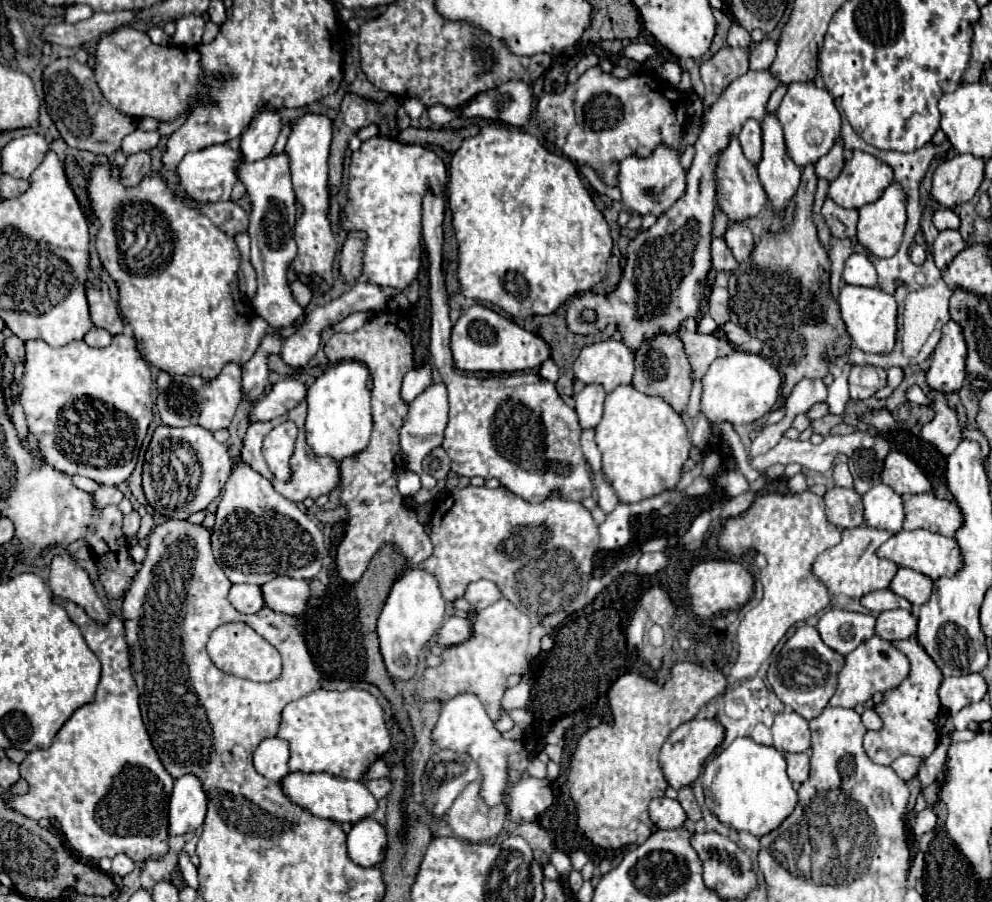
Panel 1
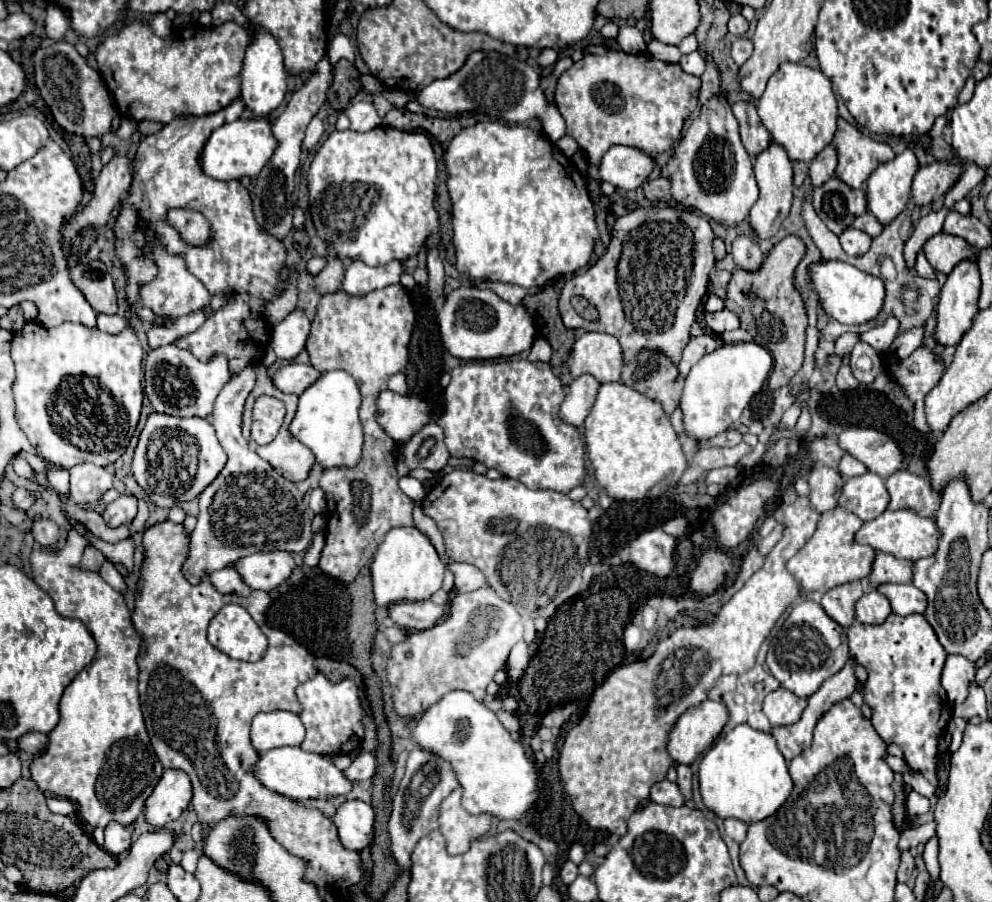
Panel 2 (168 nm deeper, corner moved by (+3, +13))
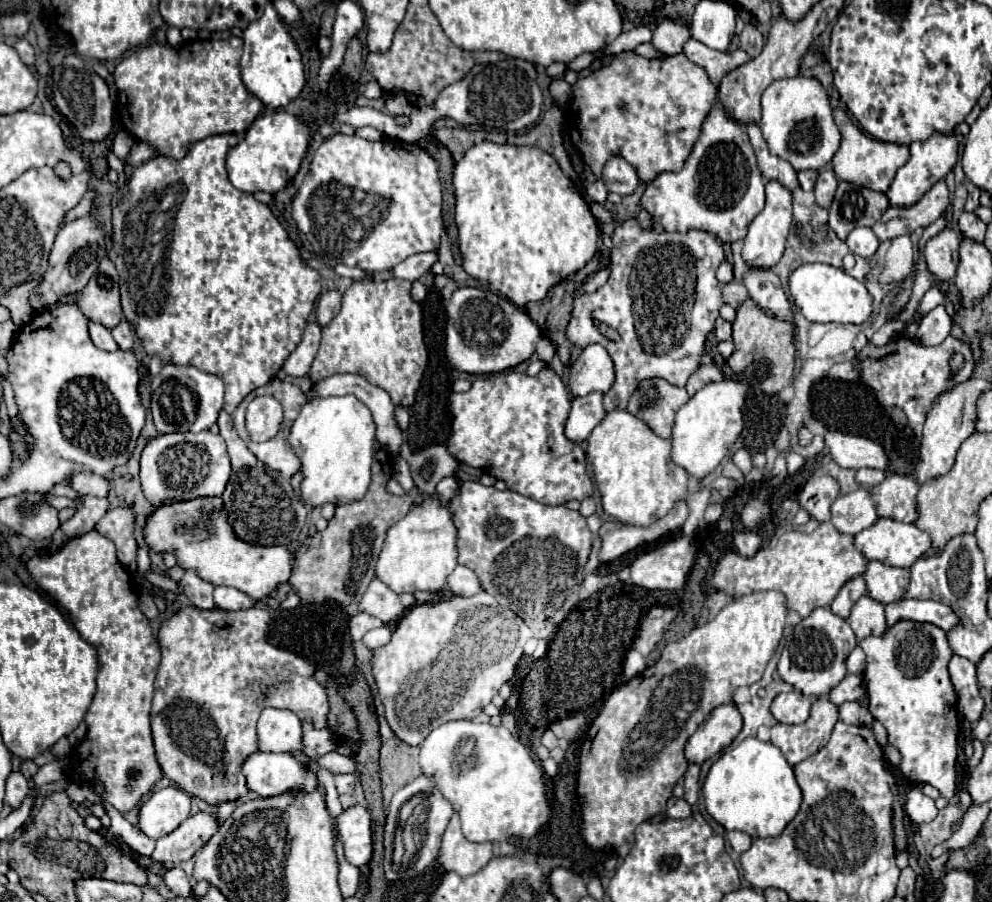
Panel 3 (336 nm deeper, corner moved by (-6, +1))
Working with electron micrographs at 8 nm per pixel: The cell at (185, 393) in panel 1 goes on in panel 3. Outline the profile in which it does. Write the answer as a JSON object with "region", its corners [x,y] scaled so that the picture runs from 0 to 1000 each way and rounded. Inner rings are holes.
{"region":[[[168,402],[152,422],[152,458],[158,480],[201,480],[211,476],[215,469],[219,469],[221,456],[225,453],[225,438],[227,425],[219,416],[205,414],[193,405]]]}

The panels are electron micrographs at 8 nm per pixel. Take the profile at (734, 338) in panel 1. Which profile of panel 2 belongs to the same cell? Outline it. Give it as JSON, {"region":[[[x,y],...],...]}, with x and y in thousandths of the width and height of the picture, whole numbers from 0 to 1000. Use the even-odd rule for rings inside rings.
{"region":[[[732,340],[728,345],[722,347],[712,347],[712,363],[718,365],[722,371],[734,367],[734,365],[744,365],[744,351],[738,345],[732,345]]]}

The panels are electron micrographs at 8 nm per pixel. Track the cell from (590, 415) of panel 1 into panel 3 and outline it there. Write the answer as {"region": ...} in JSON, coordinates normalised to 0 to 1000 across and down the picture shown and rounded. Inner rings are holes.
{"region":[[[600,433],[596,438],[590,440],[580,440],[576,447],[576,458],[570,471],[570,482],[580,489],[586,491],[590,489],[598,473],[610,462],[610,451],[608,451],[608,436]]]}

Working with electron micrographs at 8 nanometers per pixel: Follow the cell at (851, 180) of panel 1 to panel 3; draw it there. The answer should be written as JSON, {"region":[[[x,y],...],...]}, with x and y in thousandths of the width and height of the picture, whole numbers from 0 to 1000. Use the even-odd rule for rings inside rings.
{"region":[[[842,121],[840,130],[842,130],[842,136],[848,145],[848,163],[842,170],[842,174],[838,176],[838,183],[840,183],[844,198],[892,214],[894,207],[898,205],[898,198],[902,196],[904,187],[910,185],[910,181],[914,181],[916,163],[914,161],[902,161],[902,159],[890,159],[890,156],[876,152],[868,141],[862,139],[862,134],[850,121]]]}

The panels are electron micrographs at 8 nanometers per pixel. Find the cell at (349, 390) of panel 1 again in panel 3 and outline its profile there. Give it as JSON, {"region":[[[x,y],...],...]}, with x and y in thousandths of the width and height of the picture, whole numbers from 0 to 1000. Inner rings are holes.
{"region":[[[346,438],[346,440],[326,440],[326,442],[316,442],[309,445],[307,451],[303,453],[299,467],[293,473],[291,491],[295,493],[297,502],[303,509],[303,524],[305,524],[305,535],[303,535],[303,551],[309,560],[314,562],[324,562],[328,558],[338,558],[338,555],[356,555],[364,553],[370,547],[372,540],[372,522],[376,513],[376,493],[378,493],[378,469],[374,471],[374,456],[370,449],[358,438]]]}

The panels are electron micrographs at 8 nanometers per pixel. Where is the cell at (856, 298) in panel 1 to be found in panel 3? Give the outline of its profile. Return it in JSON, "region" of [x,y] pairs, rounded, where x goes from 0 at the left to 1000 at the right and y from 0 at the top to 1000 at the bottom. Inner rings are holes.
{"region":[[[811,292],[805,298],[801,298],[795,307],[795,320],[805,338],[809,351],[818,358],[848,358],[848,360],[868,360],[872,358],[880,347],[880,329],[874,323],[874,318],[854,305],[852,300],[830,294],[830,292]]]}

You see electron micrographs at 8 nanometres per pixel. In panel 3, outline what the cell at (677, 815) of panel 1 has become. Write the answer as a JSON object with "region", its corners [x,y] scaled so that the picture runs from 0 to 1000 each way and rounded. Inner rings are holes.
{"region":[[[676,884],[672,888],[672,906],[676,906],[676,908],[691,908],[695,904],[697,904],[697,892],[691,886]]]}

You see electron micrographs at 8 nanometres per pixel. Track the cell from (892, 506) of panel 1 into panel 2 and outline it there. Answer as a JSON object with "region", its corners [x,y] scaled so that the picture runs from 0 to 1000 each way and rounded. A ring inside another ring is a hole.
{"region":[[[873,524],[867,529],[853,531],[847,549],[845,560],[869,578],[883,575],[895,562],[895,549],[891,540],[891,531],[881,524]]]}

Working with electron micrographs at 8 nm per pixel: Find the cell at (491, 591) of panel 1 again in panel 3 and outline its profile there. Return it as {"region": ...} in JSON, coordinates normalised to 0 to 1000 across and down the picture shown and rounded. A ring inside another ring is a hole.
{"region":[[[467,626],[459,629],[459,633],[453,637],[451,646],[453,646],[453,655],[457,660],[465,660],[465,662],[477,662],[487,655],[479,633],[475,633],[473,629],[467,629]]]}

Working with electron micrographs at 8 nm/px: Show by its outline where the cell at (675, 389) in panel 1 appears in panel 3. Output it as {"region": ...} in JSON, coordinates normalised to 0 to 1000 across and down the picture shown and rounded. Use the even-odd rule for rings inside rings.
{"region":[[[650,420],[634,442],[632,456],[648,465],[664,484],[676,484],[682,456],[695,445],[691,431],[672,425],[670,420]]]}

